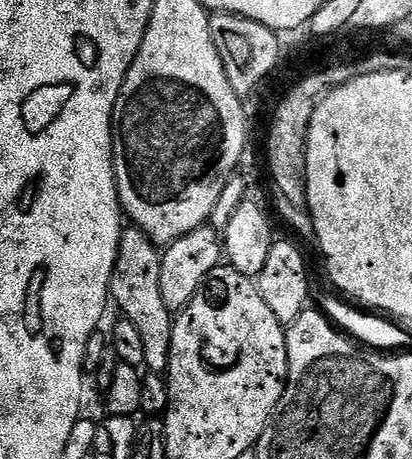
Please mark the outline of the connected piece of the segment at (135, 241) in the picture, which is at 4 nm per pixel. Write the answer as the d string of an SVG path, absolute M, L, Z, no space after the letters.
M130 226L123 231L118 246L118 257L114 262L114 273L110 283L110 300L118 303L125 319L136 326L140 342L144 342L144 365L149 373L165 373L170 362L170 343L174 322L171 309L166 307L160 286L162 258L159 249L143 232Z

